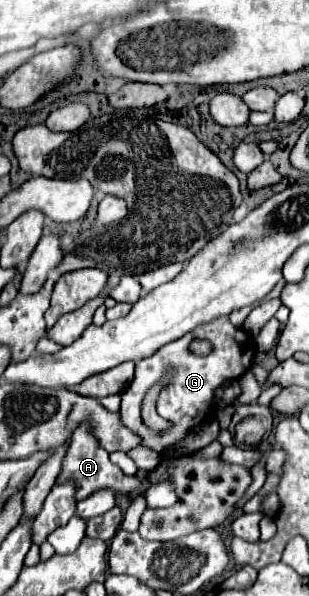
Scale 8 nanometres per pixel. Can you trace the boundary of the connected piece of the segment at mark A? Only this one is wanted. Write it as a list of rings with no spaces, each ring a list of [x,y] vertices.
[[[75,432],[75,436],[71,436],[67,454],[61,464],[61,474],[57,476],[55,484],[63,484],[63,482],[75,484],[77,502],[83,500],[85,496],[93,494],[97,488],[113,488],[115,492],[121,492],[121,494],[137,494],[139,486],[141,486],[141,482],[135,476],[123,474],[121,468],[115,468],[115,464],[109,462],[109,454],[103,448],[99,448],[99,444],[95,444],[95,440],[91,440],[89,432]]]

